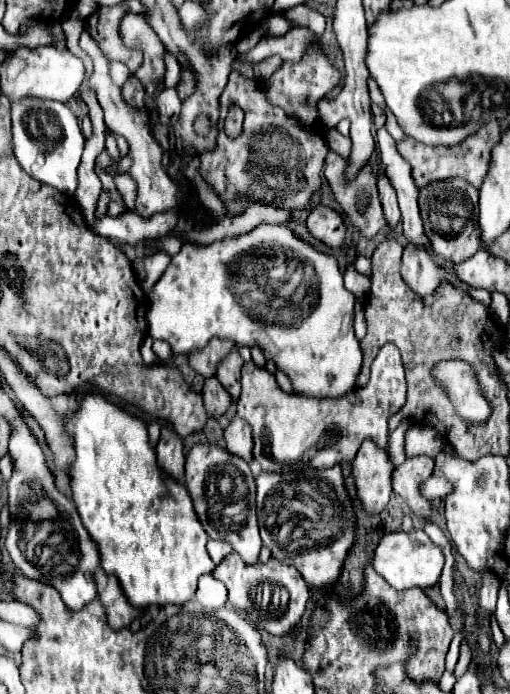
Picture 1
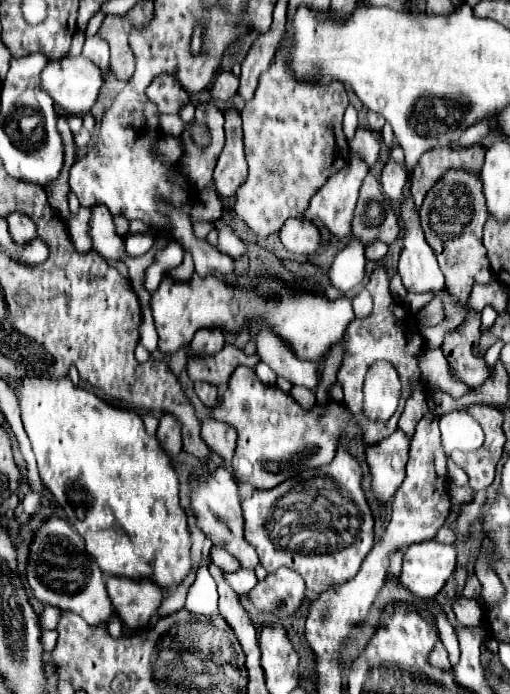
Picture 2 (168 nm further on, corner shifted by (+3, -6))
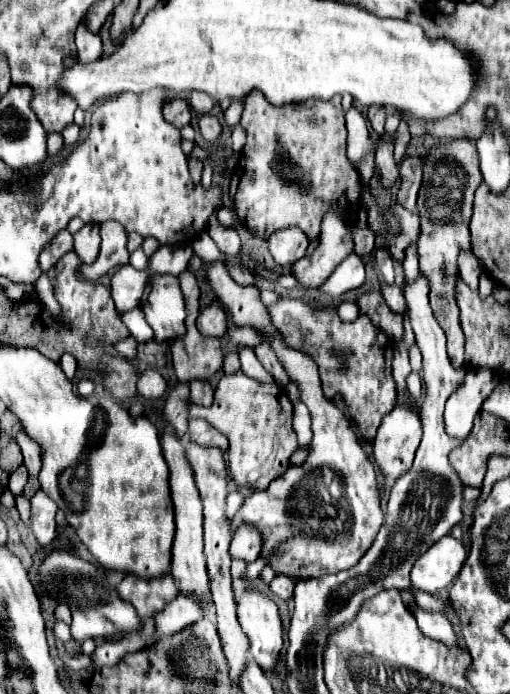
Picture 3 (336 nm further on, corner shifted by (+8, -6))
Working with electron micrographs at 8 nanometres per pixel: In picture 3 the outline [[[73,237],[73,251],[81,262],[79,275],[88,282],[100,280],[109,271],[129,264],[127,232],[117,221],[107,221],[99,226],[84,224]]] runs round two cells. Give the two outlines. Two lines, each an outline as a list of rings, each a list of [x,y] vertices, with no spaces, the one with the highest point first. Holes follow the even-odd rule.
[[[107,221],[99,225],[99,233],[101,246],[96,262],[81,264],[79,268],[79,275],[88,282],[100,280],[109,271],[129,264],[128,237],[123,225],[117,221]]]
[[[93,223],[84,224],[80,232],[73,234],[74,252],[81,264],[91,265],[96,262],[101,246],[99,226]]]

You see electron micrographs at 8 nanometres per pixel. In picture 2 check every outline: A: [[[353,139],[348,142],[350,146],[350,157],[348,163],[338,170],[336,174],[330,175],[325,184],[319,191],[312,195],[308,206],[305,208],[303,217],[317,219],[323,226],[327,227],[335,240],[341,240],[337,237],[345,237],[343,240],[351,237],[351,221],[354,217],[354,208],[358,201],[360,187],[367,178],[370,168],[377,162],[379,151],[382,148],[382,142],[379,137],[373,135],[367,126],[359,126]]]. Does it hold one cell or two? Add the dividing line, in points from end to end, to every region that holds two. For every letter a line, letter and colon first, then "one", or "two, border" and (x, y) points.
A: two, border (351, 151), (357, 153), (370, 167)

